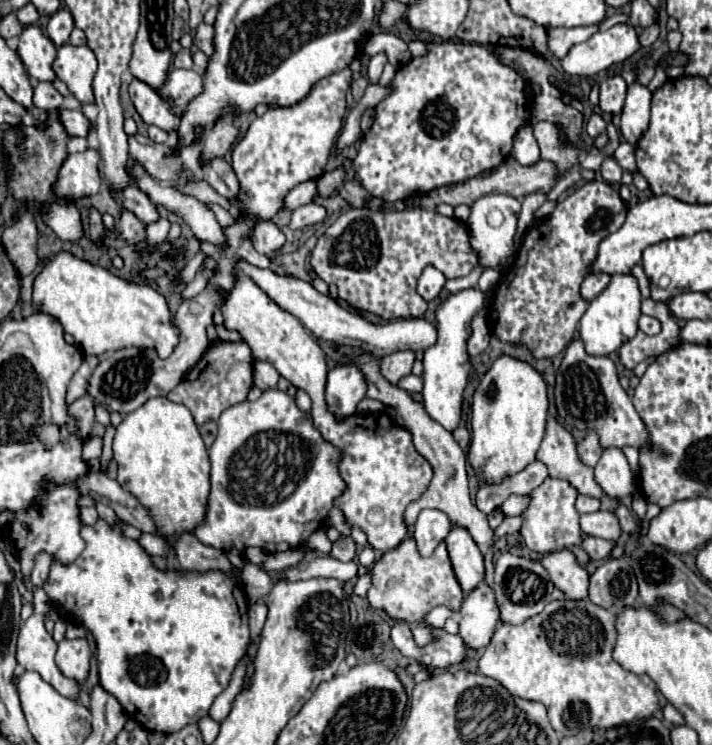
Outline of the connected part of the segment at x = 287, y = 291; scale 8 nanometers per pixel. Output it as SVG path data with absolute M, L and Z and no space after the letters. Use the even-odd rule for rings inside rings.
M238 259L236 263L236 271L246 273L278 307L282 307L284 311L292 313L294 317L298 317L304 327L314 333L316 339L322 341L332 341L332 343L346 343L346 345L356 345L356 347L364 347L370 353L378 355L378 357L386 357L390 353L396 351L424 351L430 345L436 343L436 327L424 319L398 319L398 321L390 321L386 325L374 325L368 319L348 313L346 309L342 309L336 301L332 301L330 297L322 295L320 291L316 291L308 281L290 277L290 275L278 275L272 269L260 269L254 267L250 263L246 263L244 259Z

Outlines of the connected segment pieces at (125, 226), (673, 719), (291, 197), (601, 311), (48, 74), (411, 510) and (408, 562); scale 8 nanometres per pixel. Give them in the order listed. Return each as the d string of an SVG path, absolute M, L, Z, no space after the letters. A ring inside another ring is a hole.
M122 209L120 219L118 219L118 223L116 223L116 231L118 231L130 245L136 245L136 243L140 243L140 241L146 237L146 225L144 225L134 213L130 213L128 209Z
M666 705L666 707L662 709L662 715L664 715L664 721L666 721L668 725L684 725L682 713L680 713L678 709L674 709L672 705Z
M310 179L306 183L300 183L296 185L288 195L286 195L286 201L284 205L288 209L298 209L310 201L314 201L314 197L318 195L318 185L316 185L316 179Z
M614 275L604 293L590 301L586 313L578 323L578 337L584 343L586 353L594 357L616 353L624 341L636 335L640 315L640 289L636 279L632 275Z
M36 25L24 27L18 43L18 55L26 65L26 71L30 77L38 81L56 79L56 73L52 71L56 47L48 37L44 37L44 33Z
M362 355L362 357L356 357L354 363L364 371L366 379L368 379L368 393L366 393L366 395L368 395L370 399L382 401L386 407L396 409L396 423L402 425L402 427L406 427L406 429L412 433L414 445L416 445L418 453L420 453L424 459L428 459L428 463L432 465L434 471L438 471L438 479L432 479L432 483L430 483L428 489L422 493L422 497L406 507L406 513L404 513L406 523L408 523L408 525L414 525L418 513L420 513L422 509L426 509L426 507L440 509L440 511L444 511L444 513L450 517L450 521L452 521L454 525L464 527L464 529L472 535L472 539L476 541L478 547L482 547L482 549L488 547L488 545L492 543L492 539L494 539L494 529L490 529L486 513L478 511L476 505L470 501L470 495L468 495L468 481L466 481L466 455L464 455L464 451L460 449L460 445L454 441L452 433L446 431L444 427L438 427L438 423L434 423L434 419L430 419L430 415L426 415L424 407L422 407L420 403L416 403L404 389L400 389L400 387L388 383L388 381L382 377L382 373L380 373L378 359L374 359L374 357L370 357L370 355Z
M406 539L396 549L386 551L378 561L374 561L372 569L372 585L368 589L368 601L374 609L382 609L394 621L416 623L436 605L444 605L454 613L460 611L464 593L454 575L446 545L440 543L430 557L422 557L418 553L416 541Z

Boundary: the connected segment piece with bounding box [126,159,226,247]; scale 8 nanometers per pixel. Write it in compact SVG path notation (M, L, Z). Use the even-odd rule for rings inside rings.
M128 159L126 171L128 171L128 175L132 177L132 181L134 181L142 191L146 191L146 195L150 195L150 201L152 201L154 205L160 205L160 207L164 207L166 211L170 211L170 213L182 217L182 221L192 229L192 233L194 233L194 237L196 237L198 241L206 241L206 243L212 243L212 245L216 245L216 247L224 247L224 245L226 245L224 229L222 229L220 223L216 221L214 211L208 209L202 201L198 201L198 199L192 197L192 195L186 195L186 193L178 191L178 189L172 187L172 185L160 185L158 181L154 181L154 179L146 173L146 169L144 169L138 161L134 161L134 159Z

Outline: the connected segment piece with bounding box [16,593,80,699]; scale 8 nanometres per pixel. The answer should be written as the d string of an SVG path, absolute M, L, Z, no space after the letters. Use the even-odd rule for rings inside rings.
M44 593L44 597L34 595L34 613L32 613L32 617L24 623L24 627L20 629L16 659L18 659L18 665L20 665L22 669L40 673L40 677L42 677L46 683L50 683L60 695L64 695L64 697L68 697L68 699L78 699L78 695L80 695L80 683L78 683L76 679L64 677L64 675L60 673L60 669L56 667L56 663L54 663L56 641L52 639L52 635L50 635L50 633L46 631L46 627L44 627L44 617L46 617L48 609L50 609L50 599L48 599L48 595L46 595L46 593ZM40 601L42 601L42 605L40 605Z

